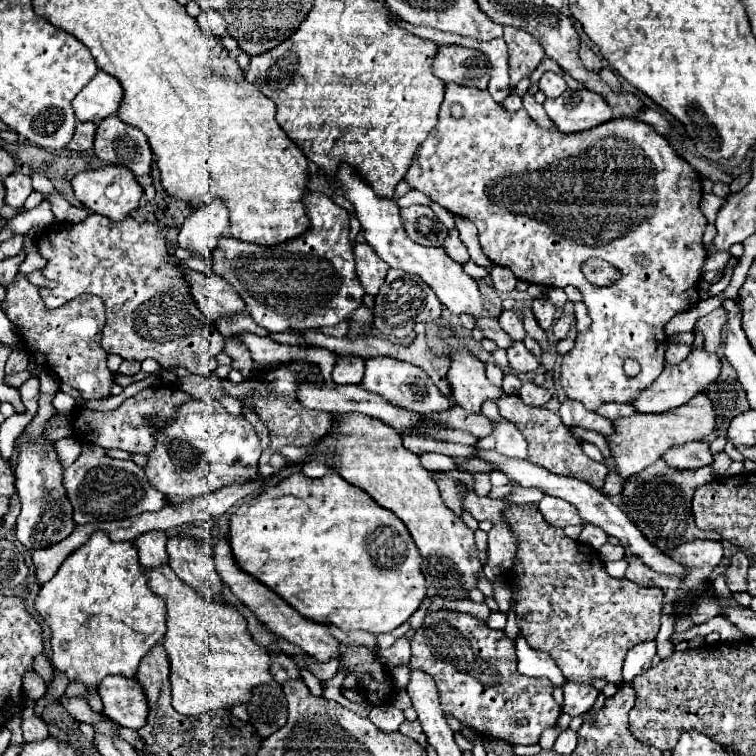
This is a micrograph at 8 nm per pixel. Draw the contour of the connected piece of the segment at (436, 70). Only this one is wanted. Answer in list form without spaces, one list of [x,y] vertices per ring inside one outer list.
[[[457,44],[439,46],[437,58],[433,62],[433,74],[443,82],[487,88],[487,82],[491,78],[491,64],[479,50],[463,48]]]

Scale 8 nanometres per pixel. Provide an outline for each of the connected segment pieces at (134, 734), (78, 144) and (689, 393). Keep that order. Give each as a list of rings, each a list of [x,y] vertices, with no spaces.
[[[121,728],[119,735],[124,740],[128,741],[137,750],[142,750],[144,747],[144,742],[138,734],[137,730],[131,728]]]
[[[83,122],[83,124],[79,124],[75,128],[75,136],[67,144],[67,148],[69,150],[77,150],[77,152],[91,150],[93,148],[93,142],[95,142],[95,130],[97,130],[97,124],[95,122]]]
[[[693,350],[681,364],[677,366],[665,366],[661,376],[639,394],[639,398],[633,400],[635,410],[639,412],[651,412],[651,414],[661,414],[667,410],[673,410],[677,406],[683,406],[689,402],[693,396],[705,392],[709,386],[713,386],[719,380],[721,374],[721,360],[715,354],[709,354],[705,350]]]

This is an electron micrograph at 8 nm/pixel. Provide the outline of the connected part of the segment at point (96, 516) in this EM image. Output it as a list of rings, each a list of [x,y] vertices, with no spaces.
[[[89,442],[81,444],[81,454],[65,470],[63,482],[73,504],[73,520],[77,524],[123,520],[143,512],[157,512],[167,504],[165,496],[147,482],[141,466],[137,466],[133,460],[111,458],[103,446],[93,446]]]

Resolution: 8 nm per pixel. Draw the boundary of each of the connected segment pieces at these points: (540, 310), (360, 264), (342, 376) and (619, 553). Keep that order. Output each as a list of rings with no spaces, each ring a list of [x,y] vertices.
[[[537,298],[533,300],[533,314],[543,330],[549,330],[553,320],[555,320],[555,306],[547,302],[547,298]]]
[[[367,242],[355,244],[355,264],[357,264],[357,276],[365,292],[375,296],[379,292],[379,286],[385,280],[389,266],[385,266],[385,262],[381,262],[377,254],[373,254],[373,248],[367,246]]]
[[[339,356],[333,366],[333,382],[337,384],[359,384],[365,372],[365,364],[357,356]]]
[[[605,542],[601,548],[599,548],[599,556],[607,562],[607,560],[621,560],[625,558],[625,550],[621,550],[621,546],[613,546],[609,542]]]

